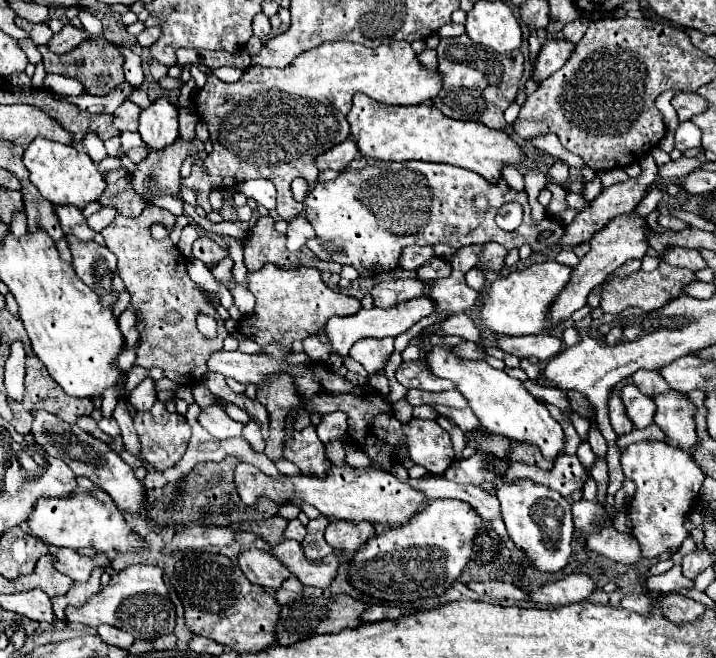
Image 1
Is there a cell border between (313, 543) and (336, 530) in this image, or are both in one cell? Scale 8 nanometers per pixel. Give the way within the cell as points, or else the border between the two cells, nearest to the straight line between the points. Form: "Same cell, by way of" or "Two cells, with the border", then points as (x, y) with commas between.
Two cells, with the border (331, 519), (325, 529), (324, 538), (333, 547), (334, 552)

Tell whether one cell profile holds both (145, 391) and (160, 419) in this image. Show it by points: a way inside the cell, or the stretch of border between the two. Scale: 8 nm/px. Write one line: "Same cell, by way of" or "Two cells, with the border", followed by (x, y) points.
Two cells, with the border (136, 412), (144, 413), (145, 411), (150, 411), (153, 408), (153, 405), (158, 401)

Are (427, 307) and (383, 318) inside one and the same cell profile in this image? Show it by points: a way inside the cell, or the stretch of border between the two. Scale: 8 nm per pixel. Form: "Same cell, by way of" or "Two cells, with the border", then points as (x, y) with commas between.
Same cell, by way of (405, 315)

